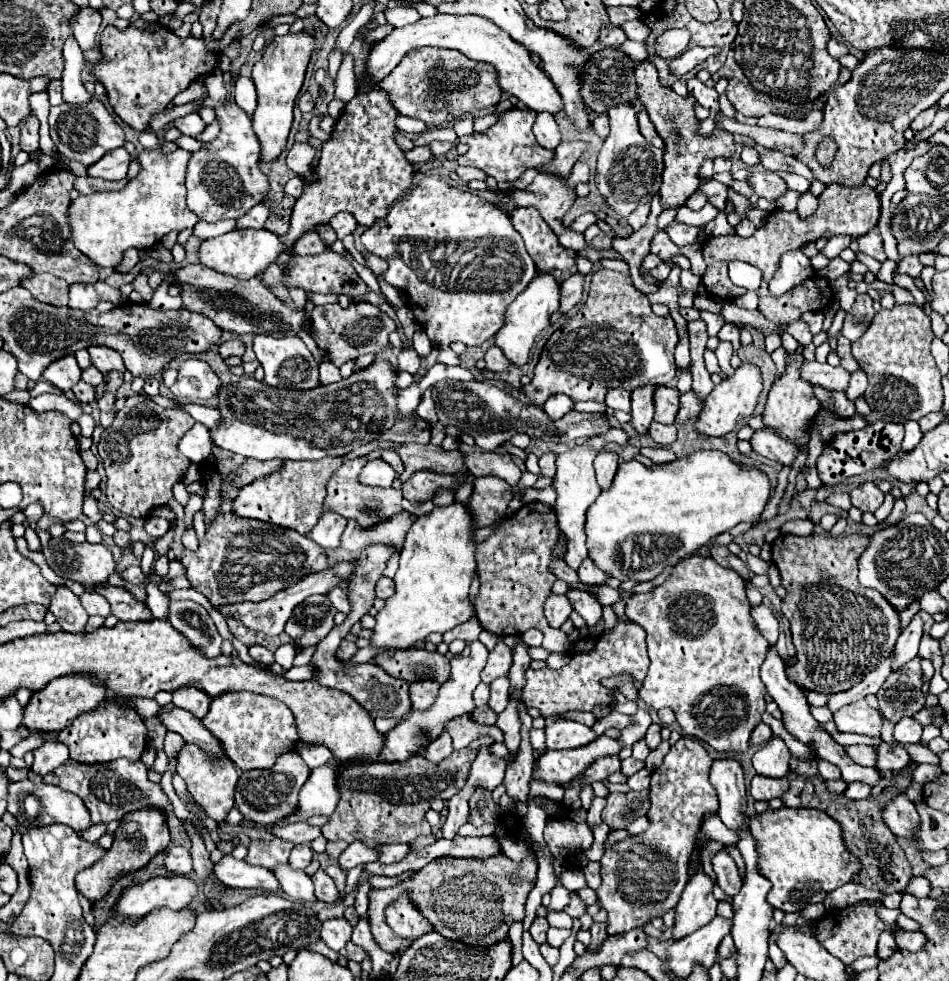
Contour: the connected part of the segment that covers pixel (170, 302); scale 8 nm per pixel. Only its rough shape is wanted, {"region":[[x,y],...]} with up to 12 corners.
{"region":[[168,273],[154,291],[148,305],[152,309],[179,309],[180,296],[172,297],[168,288],[173,274]]}

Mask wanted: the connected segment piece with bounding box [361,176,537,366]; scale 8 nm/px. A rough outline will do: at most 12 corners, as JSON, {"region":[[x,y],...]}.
{"region":[[425,176],[363,232],[458,366],[537,274],[507,212]]}

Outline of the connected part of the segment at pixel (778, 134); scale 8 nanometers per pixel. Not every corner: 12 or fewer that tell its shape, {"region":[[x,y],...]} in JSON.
{"region":[[721,116],[721,128],[731,134],[781,150],[787,156],[803,152],[803,134],[749,126]]}

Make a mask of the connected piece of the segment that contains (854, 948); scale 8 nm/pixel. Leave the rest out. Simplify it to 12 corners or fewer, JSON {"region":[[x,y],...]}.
{"region":[[879,900],[797,926],[843,964],[875,956]]}

